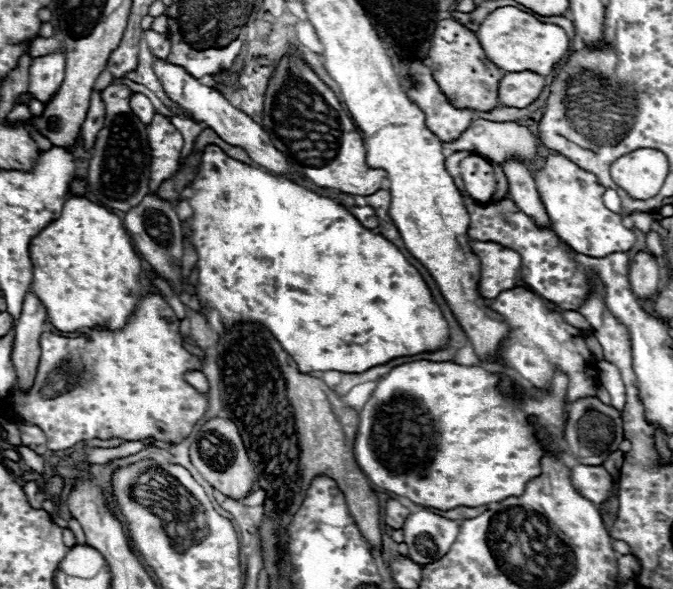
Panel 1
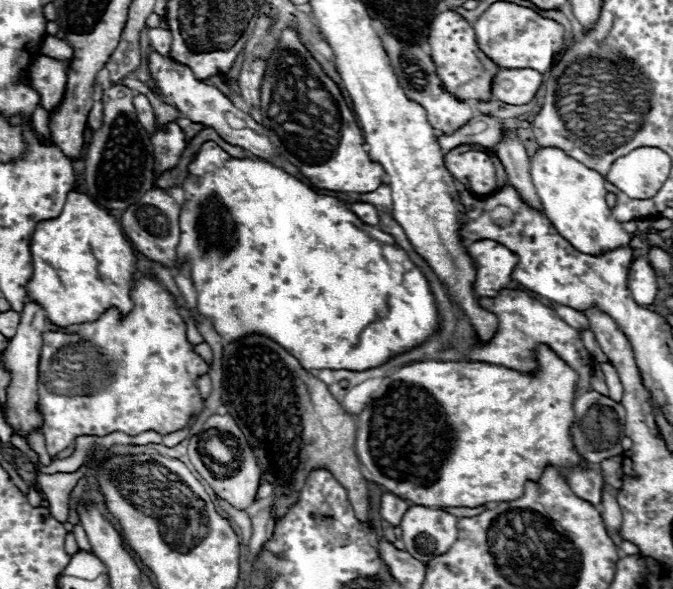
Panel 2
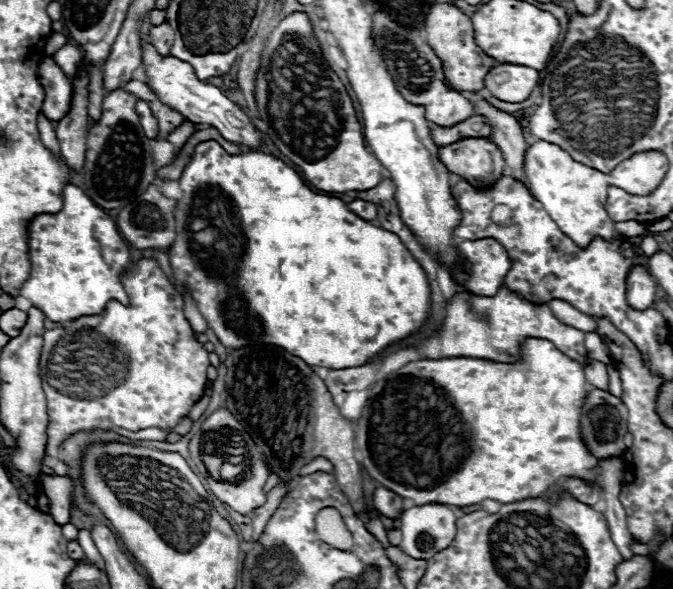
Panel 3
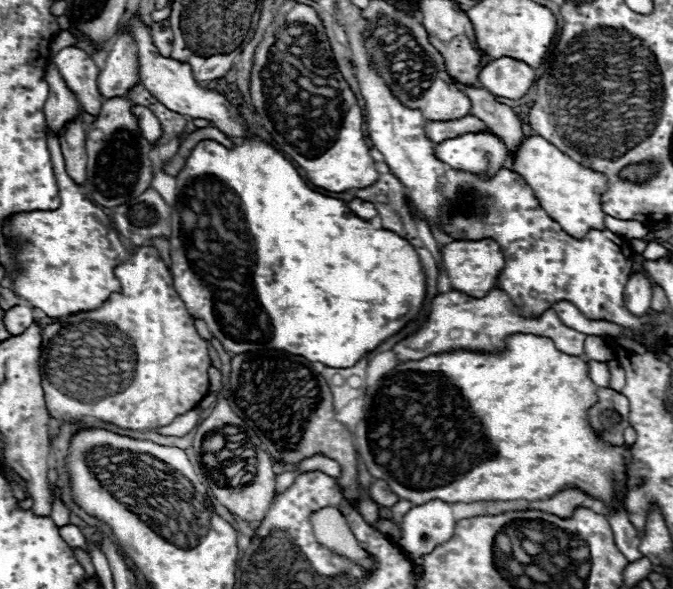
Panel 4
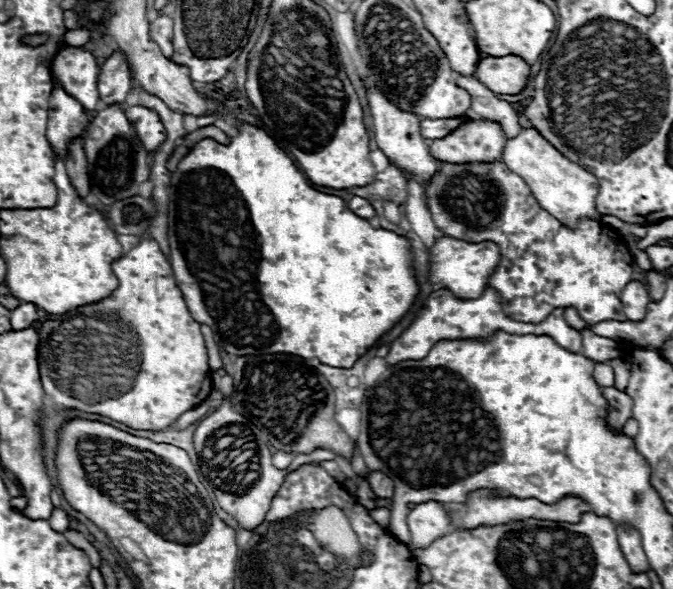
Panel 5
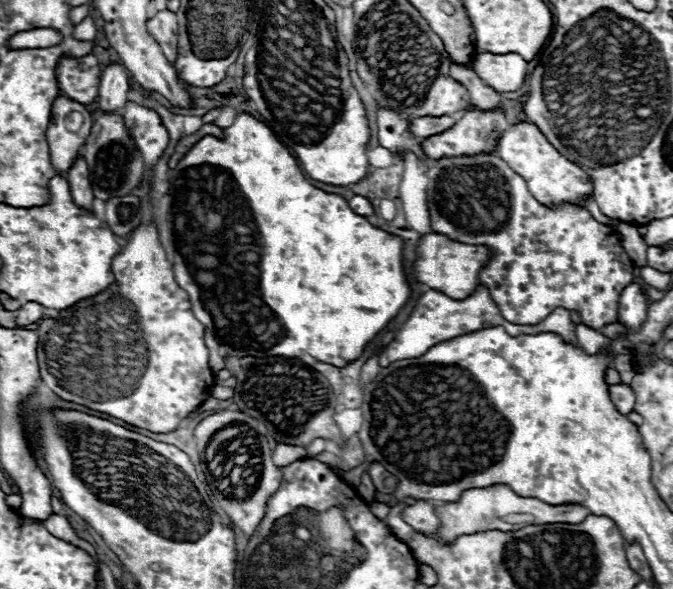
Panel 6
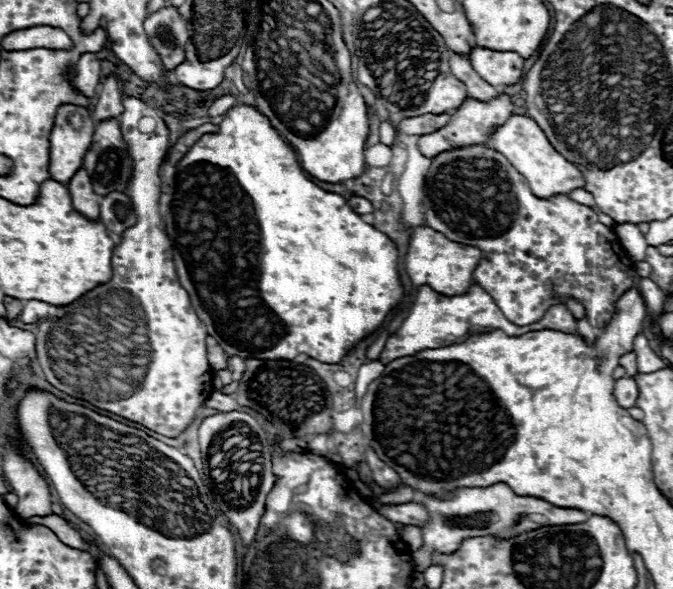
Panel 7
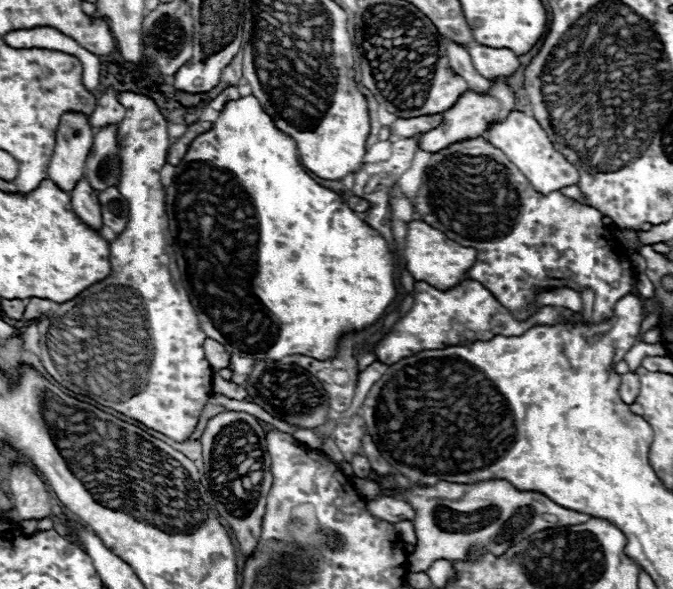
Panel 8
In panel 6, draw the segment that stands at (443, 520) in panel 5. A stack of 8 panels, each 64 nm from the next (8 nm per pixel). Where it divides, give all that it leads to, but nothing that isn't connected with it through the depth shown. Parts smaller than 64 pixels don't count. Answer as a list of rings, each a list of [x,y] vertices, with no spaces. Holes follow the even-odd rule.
[[[418,502],[416,506],[408,506],[402,512],[402,518],[406,524],[412,526],[414,532],[422,532],[424,536],[434,536],[434,532],[438,532],[440,528],[440,520],[430,502]]]

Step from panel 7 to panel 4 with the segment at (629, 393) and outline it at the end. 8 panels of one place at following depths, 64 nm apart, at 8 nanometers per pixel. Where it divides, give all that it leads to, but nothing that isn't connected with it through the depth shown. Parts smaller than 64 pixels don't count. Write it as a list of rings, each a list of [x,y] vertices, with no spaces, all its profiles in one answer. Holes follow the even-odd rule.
[[[596,388],[596,404],[588,410],[588,422],[594,432],[604,434],[606,444],[622,446],[624,444],[624,430],[628,428],[628,412],[630,404],[626,396],[610,390],[610,388]]]

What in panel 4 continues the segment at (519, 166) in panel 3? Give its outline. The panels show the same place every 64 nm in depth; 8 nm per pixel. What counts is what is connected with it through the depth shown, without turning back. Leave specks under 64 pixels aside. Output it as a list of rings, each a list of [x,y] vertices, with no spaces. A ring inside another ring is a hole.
[[[462,86],[462,92],[466,92],[466,96],[470,96],[470,102],[472,102],[470,112],[474,116],[478,116],[480,120],[484,120],[488,130],[494,132],[494,136],[498,136],[506,144],[508,156],[514,156],[514,152],[518,152],[518,148],[524,140],[522,124],[520,124],[518,116],[514,114],[514,110],[504,104],[498,104],[494,100],[494,96],[484,88]]]

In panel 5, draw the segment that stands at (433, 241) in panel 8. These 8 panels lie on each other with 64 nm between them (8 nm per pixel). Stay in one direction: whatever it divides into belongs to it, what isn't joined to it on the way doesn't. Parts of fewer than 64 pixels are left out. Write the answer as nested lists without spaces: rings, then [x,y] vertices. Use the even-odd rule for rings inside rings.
[[[444,236],[436,240],[434,248],[430,250],[430,260],[432,260],[432,266],[430,266],[432,284],[442,282],[458,298],[478,298],[488,288],[488,278],[494,274],[494,268],[498,266],[500,252],[494,242],[470,244],[464,240],[454,240]]]

